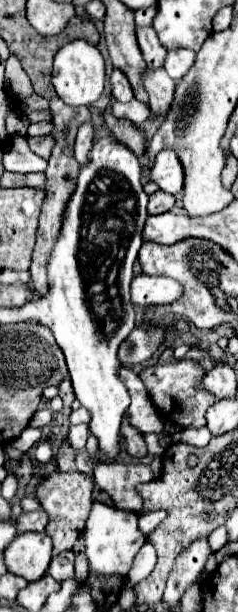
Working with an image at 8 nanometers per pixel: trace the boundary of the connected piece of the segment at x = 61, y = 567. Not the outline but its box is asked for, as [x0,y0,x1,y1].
[49,551,75,581]

